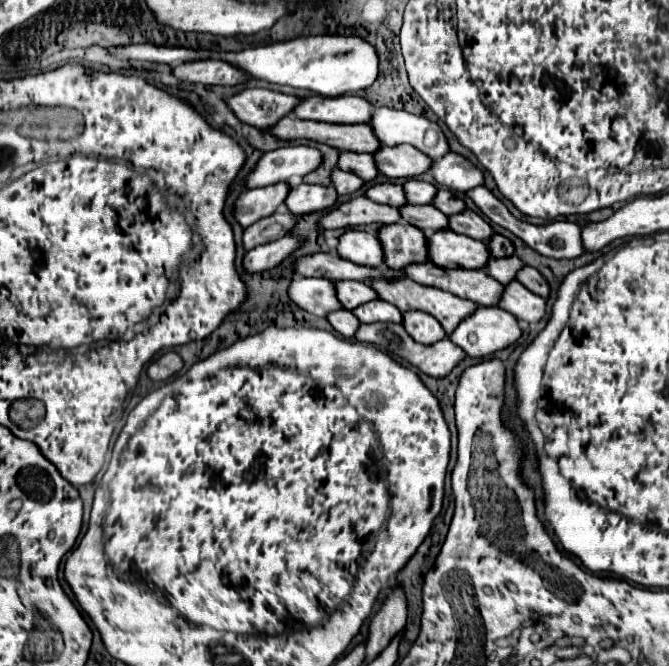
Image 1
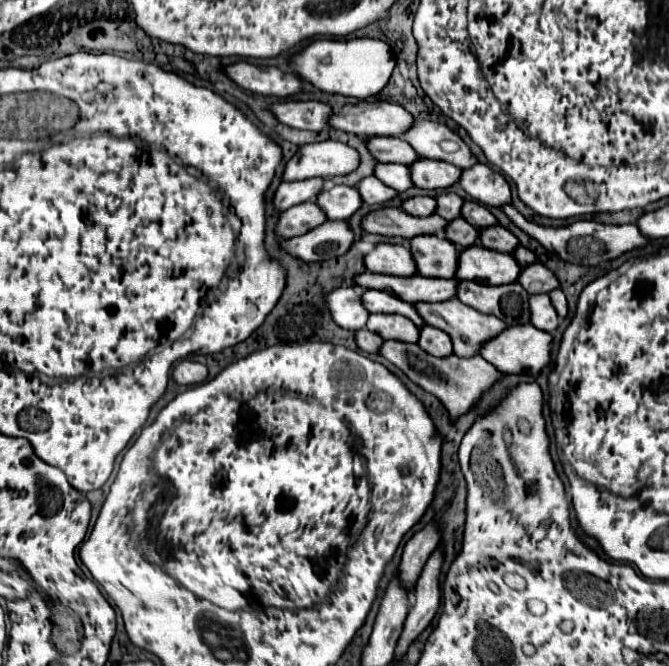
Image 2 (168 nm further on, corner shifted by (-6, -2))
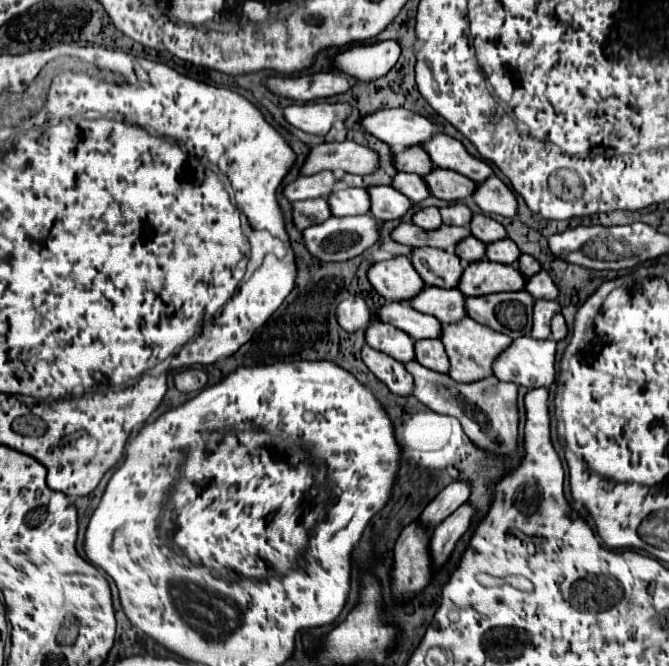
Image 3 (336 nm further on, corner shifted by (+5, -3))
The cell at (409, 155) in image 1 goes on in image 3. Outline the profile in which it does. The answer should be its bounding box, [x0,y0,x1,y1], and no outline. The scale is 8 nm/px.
[424,167,474,201]

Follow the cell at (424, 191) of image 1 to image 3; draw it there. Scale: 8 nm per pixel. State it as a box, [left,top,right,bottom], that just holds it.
[440,203,472,225]

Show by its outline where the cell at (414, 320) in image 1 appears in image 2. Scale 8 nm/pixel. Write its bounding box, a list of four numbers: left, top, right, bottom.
[417,326,453,358]

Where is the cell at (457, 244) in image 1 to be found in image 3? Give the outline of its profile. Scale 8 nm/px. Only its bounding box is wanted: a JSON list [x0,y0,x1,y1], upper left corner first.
[458,259,524,295]

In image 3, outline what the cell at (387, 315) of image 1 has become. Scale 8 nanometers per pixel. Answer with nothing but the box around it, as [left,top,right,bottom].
[366,321,414,363]

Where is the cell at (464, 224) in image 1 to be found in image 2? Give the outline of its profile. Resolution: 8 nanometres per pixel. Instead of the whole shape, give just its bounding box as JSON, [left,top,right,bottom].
[479,226,519,254]

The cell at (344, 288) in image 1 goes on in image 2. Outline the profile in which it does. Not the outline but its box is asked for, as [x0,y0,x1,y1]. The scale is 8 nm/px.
[363,290,425,328]

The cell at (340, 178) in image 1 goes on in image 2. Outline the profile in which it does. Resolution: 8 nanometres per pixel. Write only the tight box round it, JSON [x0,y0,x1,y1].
[359,176,399,204]

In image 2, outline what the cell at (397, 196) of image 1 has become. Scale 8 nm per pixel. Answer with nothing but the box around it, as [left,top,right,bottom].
[403,196,435,216]

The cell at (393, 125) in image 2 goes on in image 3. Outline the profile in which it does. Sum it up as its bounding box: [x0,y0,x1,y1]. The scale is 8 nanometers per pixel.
[358,109,432,151]

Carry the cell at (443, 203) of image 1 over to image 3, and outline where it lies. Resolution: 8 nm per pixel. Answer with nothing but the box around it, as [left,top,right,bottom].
[468,213,506,243]

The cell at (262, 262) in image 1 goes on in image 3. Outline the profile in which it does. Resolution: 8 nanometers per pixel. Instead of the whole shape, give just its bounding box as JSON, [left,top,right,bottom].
[302,213,378,261]

